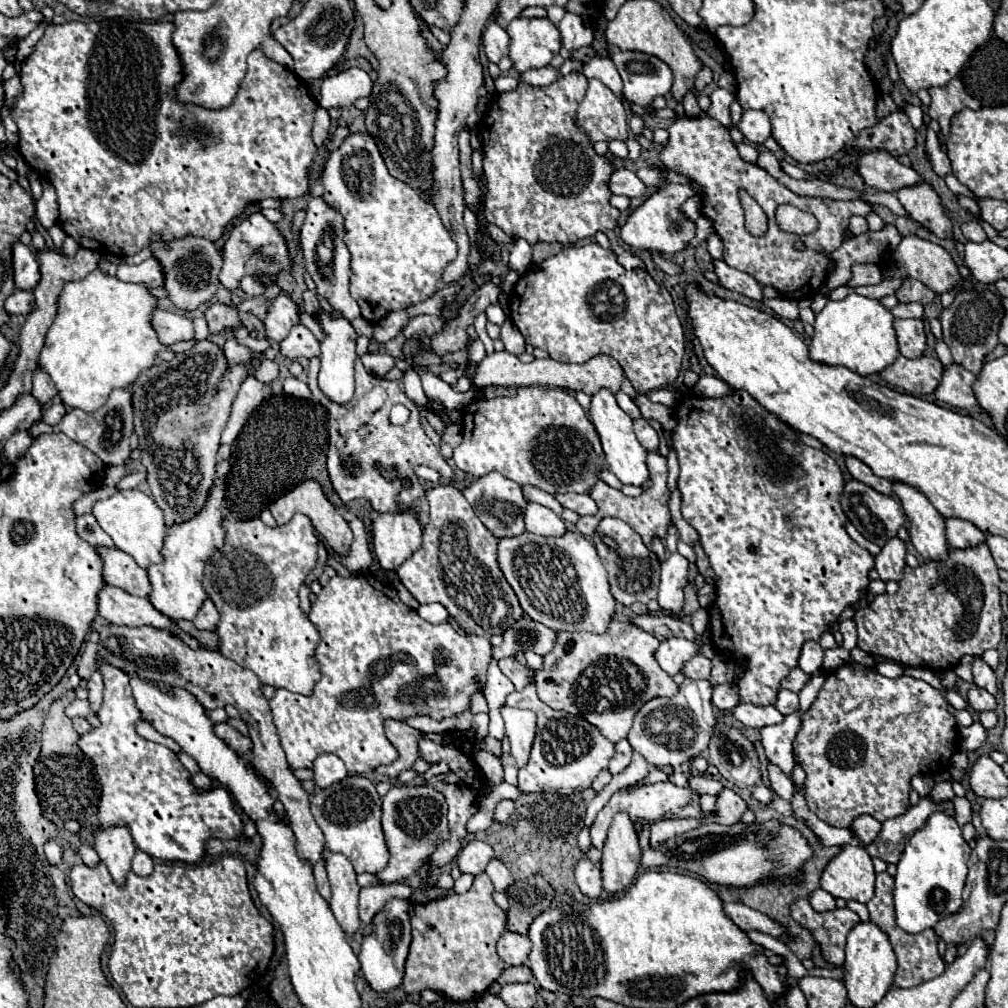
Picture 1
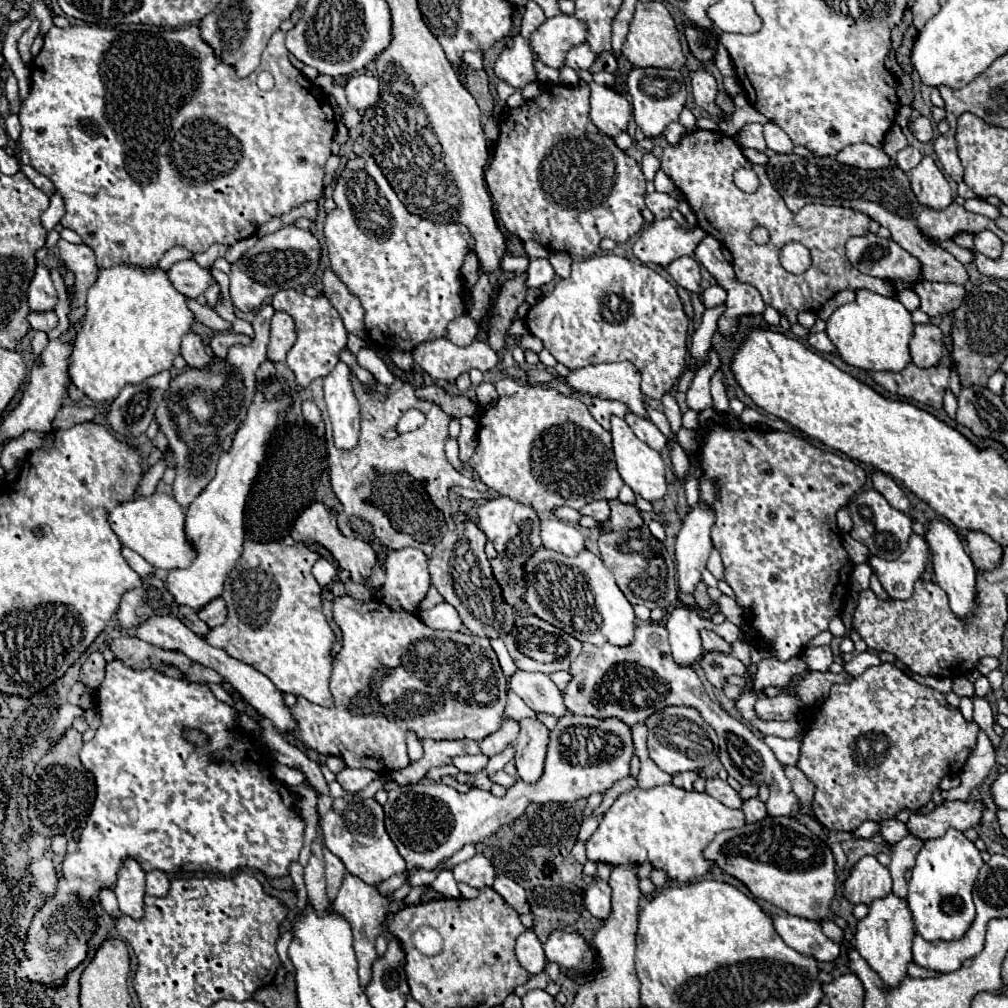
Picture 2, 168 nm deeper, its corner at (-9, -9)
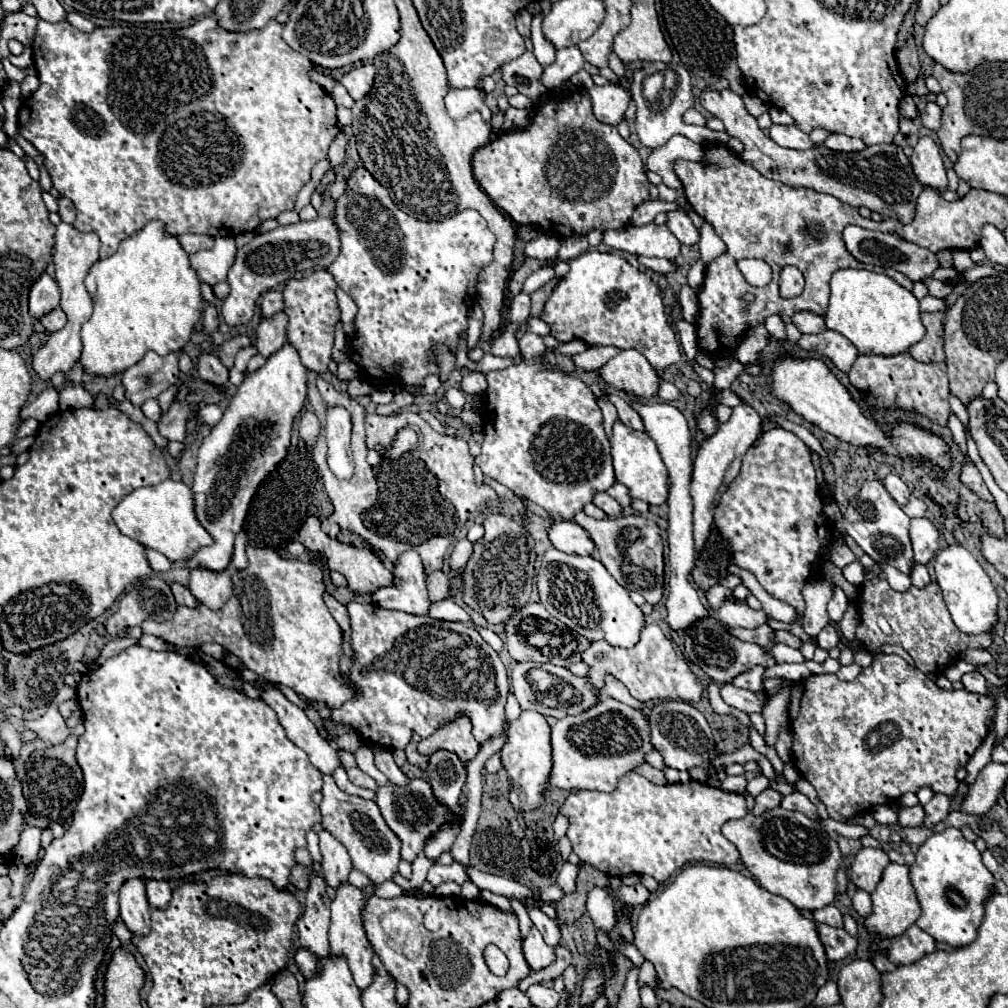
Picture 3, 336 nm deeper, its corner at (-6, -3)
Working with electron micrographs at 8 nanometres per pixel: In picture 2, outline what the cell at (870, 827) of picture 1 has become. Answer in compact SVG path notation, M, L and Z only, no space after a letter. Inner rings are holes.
M882 820L880 822L880 836L888 842L888 844L898 844L904 836L908 836L906 824L900 820Z

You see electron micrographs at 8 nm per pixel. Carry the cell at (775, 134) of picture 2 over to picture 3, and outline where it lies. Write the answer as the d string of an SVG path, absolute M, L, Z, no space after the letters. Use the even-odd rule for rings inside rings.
M773 124L769 128L769 136L783 148L799 148L799 150L809 150L815 144L811 142L807 132L801 132L797 126L777 126Z

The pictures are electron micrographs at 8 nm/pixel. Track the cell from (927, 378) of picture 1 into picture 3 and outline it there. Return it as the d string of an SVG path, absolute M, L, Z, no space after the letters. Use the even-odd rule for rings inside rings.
M901 352L895 356L861 354L861 356L857 356L857 360L853 362L853 366L849 370L849 382L859 392L867 392L869 412L901 408L907 412L923 414L939 426L947 426L947 418L951 416L947 366L943 362L923 364L923 362L915 360L909 352Z

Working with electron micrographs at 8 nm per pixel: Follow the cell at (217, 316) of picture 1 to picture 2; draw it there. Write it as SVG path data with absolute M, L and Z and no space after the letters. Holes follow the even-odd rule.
M216 332L212 336L212 340L210 340L210 346L212 346L216 356L224 358L232 344L250 344L250 340L252 338L248 338L244 334L236 334L236 332Z

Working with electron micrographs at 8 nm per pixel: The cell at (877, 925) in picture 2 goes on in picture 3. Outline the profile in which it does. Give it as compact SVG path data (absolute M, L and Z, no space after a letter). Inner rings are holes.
M891 862L885 868L883 878L877 884L875 892L871 894L871 898L873 898L873 914L869 918L865 918L865 926L867 926L867 930L871 932L873 938L877 938L877 936L891 938L891 936L903 934L921 916L917 894L913 890L913 884L911 884L911 878L909 878L909 864Z

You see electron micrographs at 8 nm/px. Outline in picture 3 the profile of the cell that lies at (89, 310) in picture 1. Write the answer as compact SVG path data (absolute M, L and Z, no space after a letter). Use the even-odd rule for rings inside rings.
M147 222L137 234L125 238L119 244L119 250L105 258L97 260L87 278L85 286L93 298L93 316L83 324L81 338L83 338L83 354L81 364L85 372L113 376L115 372L127 370L129 366L137 364L147 350L155 350L159 356L169 354L171 350L181 350L189 336L203 316L203 296L201 296L201 280L197 278L197 270L191 268L189 254L179 244L179 238L165 232L163 222Z

